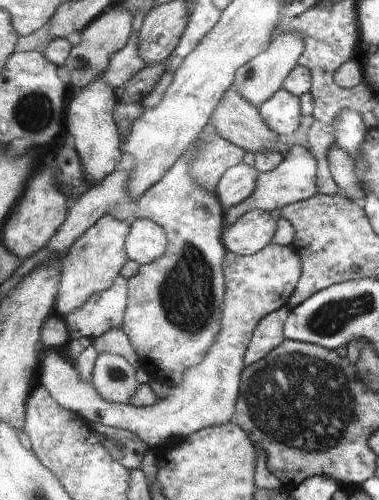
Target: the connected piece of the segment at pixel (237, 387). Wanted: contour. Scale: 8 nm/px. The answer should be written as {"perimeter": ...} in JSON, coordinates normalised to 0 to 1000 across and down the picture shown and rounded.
{"perimeter":[[[715,484],[673,510],[609,506],[599,512],[599,608],[588,608],[578,672],[567,674],[567,688],[546,702],[544,716],[493,736],[478,768],[454,770],[446,792],[417,798],[404,812],[361,816],[343,806],[298,808],[272,800],[251,780],[243,756],[214,760],[195,720],[164,712],[153,698],[121,704],[108,768],[129,776],[166,816],[206,826],[235,844],[340,860],[372,876],[396,900],[417,900],[438,886],[493,876],[538,856],[604,846],[636,782],[646,708],[670,662],[694,636],[765,604],[794,552],[794,514],[768,490]]]}

